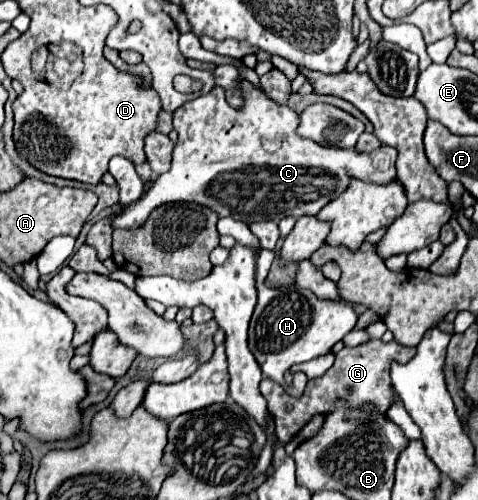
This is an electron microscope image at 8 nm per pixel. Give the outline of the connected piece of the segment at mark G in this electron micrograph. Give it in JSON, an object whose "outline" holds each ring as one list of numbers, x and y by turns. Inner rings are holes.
{"outline":[[370,340,356,348,344,348,336,354,336,362,330,370,326,370,322,376,308,382,304,394,300,398,292,398,286,394,286,390,264,378,260,382,260,392,268,400,268,410,274,418,278,418,276,434,282,444,286,444,314,414,326,414,332,410,336,398,348,400,352,406,364,408,366,404,374,404,380,412,386,412,392,402,392,386,390,386,390,362,408,362,414,354,414,348,402,346,398,342,382,342,382,340]]}

